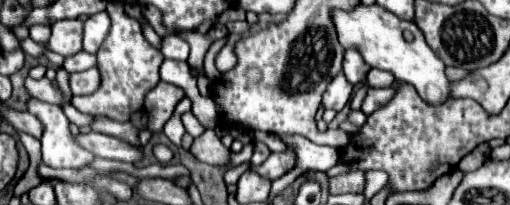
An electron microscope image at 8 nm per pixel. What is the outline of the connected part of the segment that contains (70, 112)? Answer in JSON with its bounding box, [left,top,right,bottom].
[64,104,94,128]

